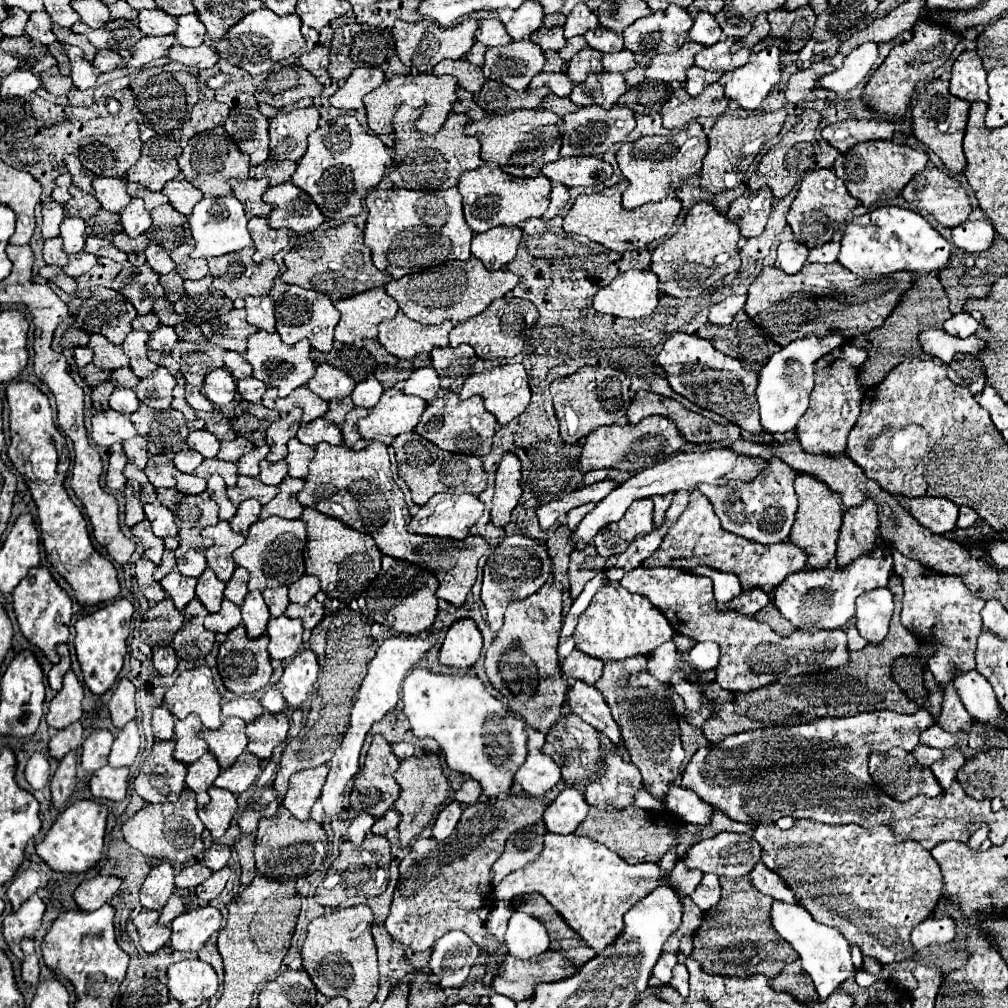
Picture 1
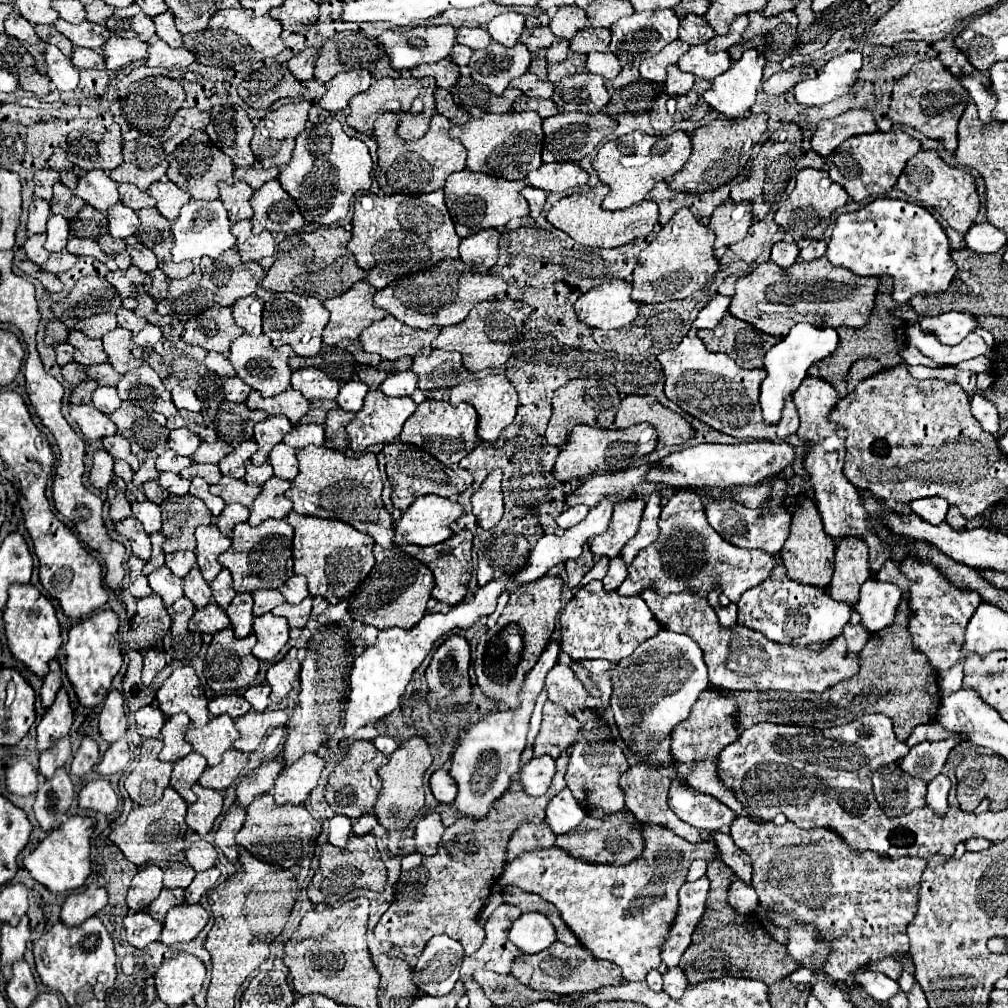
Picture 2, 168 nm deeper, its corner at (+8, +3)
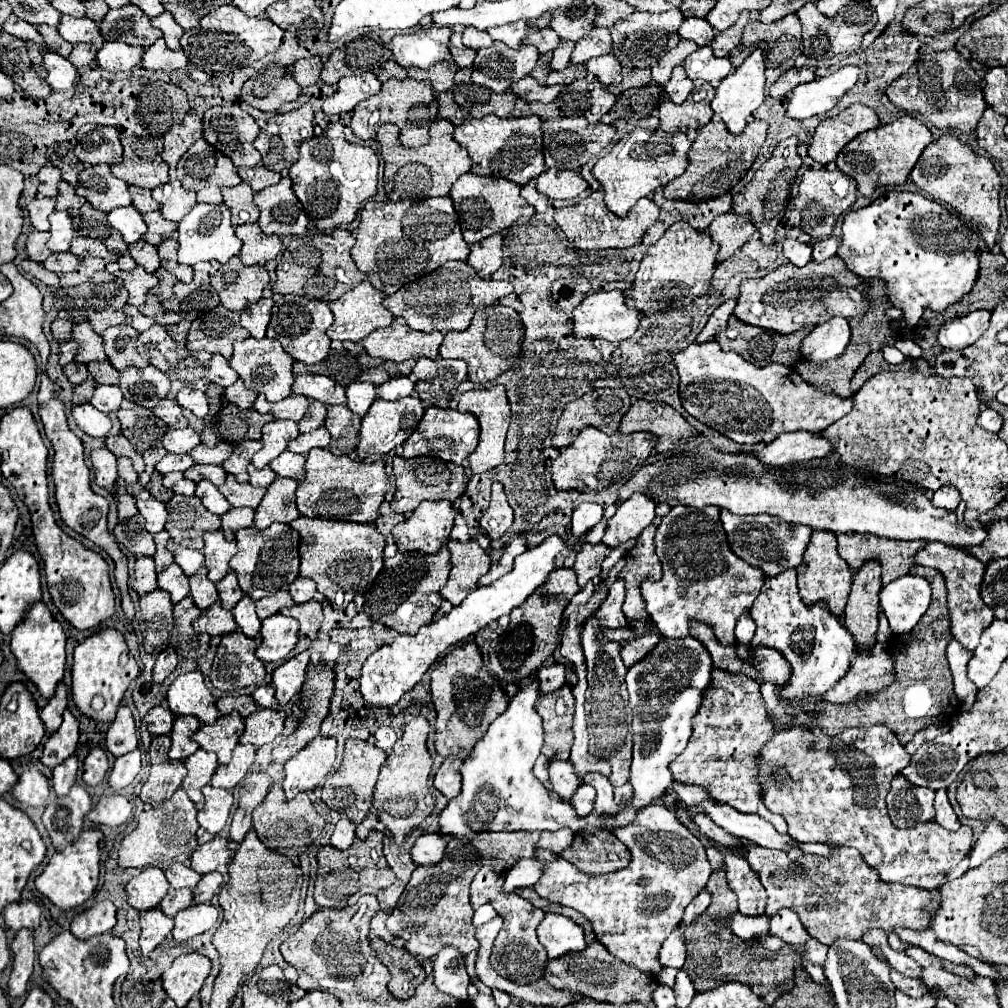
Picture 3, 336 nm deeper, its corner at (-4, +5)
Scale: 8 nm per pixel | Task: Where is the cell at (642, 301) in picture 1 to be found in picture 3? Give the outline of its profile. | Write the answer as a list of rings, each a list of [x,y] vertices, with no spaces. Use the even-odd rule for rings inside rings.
[[[620,289],[614,291],[600,291],[586,297],[572,313],[574,319],[574,335],[576,337],[602,337],[606,341],[624,341],[634,335],[634,331],[640,325],[642,313],[630,305],[626,305],[626,293]]]

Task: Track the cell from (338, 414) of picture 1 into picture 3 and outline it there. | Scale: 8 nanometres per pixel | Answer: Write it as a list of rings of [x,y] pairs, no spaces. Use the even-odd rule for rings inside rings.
[[[310,401],[306,417],[304,417],[302,421],[298,421],[298,429],[300,429],[300,433],[308,433],[308,431],[312,431],[312,429],[324,425],[324,421],[326,421],[326,413],[328,413],[328,409],[326,409],[324,403],[320,403],[320,401]]]

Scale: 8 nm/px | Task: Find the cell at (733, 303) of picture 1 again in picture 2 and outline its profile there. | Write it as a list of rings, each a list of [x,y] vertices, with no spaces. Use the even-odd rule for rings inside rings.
[[[718,295],[714,297],[698,315],[698,319],[694,321],[694,327],[696,329],[712,329],[720,323],[724,311],[728,309],[730,305],[730,297],[724,297],[724,295]]]

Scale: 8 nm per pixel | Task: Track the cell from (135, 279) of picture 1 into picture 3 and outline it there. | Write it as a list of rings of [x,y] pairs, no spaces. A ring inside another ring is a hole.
[[[136,265],[136,269],[132,269],[132,271],[118,271],[116,275],[124,281],[124,287],[130,293],[128,303],[134,307],[142,307],[148,291],[158,285],[158,277],[146,273],[140,265]]]

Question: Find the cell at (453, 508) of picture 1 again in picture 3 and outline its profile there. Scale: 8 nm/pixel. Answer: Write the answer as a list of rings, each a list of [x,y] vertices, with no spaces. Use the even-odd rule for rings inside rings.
[[[422,501],[404,523],[392,529],[398,551],[438,553],[450,539],[458,513],[450,501]]]

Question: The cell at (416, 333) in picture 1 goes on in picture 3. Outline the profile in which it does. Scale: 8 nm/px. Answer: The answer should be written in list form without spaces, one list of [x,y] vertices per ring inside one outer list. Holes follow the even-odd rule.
[[[396,317],[392,325],[372,331],[362,341],[362,345],[370,357],[392,359],[396,363],[402,363],[406,359],[418,357],[436,359],[442,339],[444,335],[440,331],[420,333],[410,329],[402,317]]]

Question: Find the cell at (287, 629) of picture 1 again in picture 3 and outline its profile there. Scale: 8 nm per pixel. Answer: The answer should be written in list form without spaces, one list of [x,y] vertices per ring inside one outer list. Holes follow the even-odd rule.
[[[280,613],[262,621],[260,629],[262,643],[256,649],[260,661],[284,661],[298,641],[298,623]]]

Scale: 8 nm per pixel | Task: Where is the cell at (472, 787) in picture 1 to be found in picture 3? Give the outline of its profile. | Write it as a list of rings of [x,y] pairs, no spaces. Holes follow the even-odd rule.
[[[446,759],[446,761],[440,765],[440,769],[438,769],[436,777],[434,777],[434,787],[436,787],[446,799],[456,797],[456,795],[460,793],[460,789],[462,789],[462,775],[460,775],[460,771],[456,771],[456,769],[450,765],[450,761],[452,761],[452,759]]]

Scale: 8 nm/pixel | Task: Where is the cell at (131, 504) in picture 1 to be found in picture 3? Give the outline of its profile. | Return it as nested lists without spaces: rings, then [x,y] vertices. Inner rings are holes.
[[[118,491],[116,493],[116,501],[118,501],[118,517],[120,519],[128,519],[128,517],[138,513],[136,499],[132,495],[128,495],[126,491]]]

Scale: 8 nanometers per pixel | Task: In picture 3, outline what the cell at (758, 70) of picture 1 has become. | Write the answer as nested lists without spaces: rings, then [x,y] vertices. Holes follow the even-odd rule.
[[[756,49],[740,67],[732,69],[732,73],[716,87],[716,95],[712,99],[712,111],[716,115],[720,115],[720,119],[728,125],[728,131],[732,133],[740,133],[746,123],[748,117],[762,105],[764,101],[764,83],[766,83],[766,65],[764,65],[764,53],[762,49]]]

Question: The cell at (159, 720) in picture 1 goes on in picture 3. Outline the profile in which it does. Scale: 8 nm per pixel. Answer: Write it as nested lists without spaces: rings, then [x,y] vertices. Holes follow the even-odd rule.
[[[152,707],[146,717],[146,727],[152,735],[168,735],[172,731],[172,723],[174,723],[174,713],[168,707]]]

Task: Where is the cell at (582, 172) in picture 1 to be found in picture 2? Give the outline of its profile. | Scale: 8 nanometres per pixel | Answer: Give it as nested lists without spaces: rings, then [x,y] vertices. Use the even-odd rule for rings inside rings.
[[[548,163],[536,171],[528,171],[526,181],[542,191],[564,193],[572,187],[586,185],[588,173],[584,173],[576,163]]]

